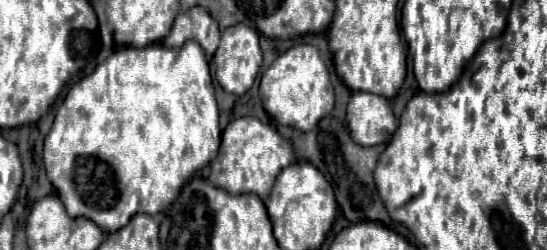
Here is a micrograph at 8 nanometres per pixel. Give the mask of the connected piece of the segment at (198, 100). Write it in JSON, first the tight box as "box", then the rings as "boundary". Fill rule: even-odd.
{"box":[42,42,222,232],"boundary":[[[186,42],[178,50],[170,50],[161,43],[153,43],[146,46],[146,48],[120,48],[120,50],[116,50],[102,64],[98,64],[92,74],[88,74],[82,80],[78,80],[76,84],[72,84],[72,88],[68,90],[68,96],[64,98],[64,102],[56,110],[56,118],[54,118],[54,124],[52,124],[50,132],[48,132],[48,136],[44,138],[42,160],[44,160],[48,180],[58,190],[58,196],[62,198],[62,202],[66,206],[66,212],[72,218],[78,218],[78,216],[90,218],[104,232],[116,232],[122,226],[126,226],[126,222],[130,222],[130,218],[136,212],[144,212],[144,214],[154,216],[166,204],[174,202],[178,198],[182,186],[192,178],[192,174],[196,170],[202,170],[206,164],[210,164],[218,156],[221,135],[222,130],[218,126],[218,106],[216,106],[210,66],[208,66],[208,60],[204,56],[204,50],[198,46],[198,42]]]}

